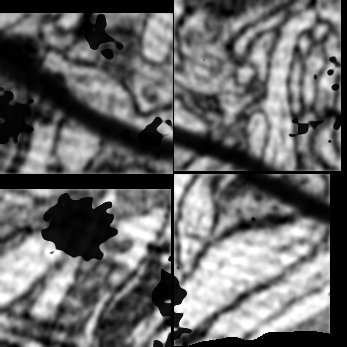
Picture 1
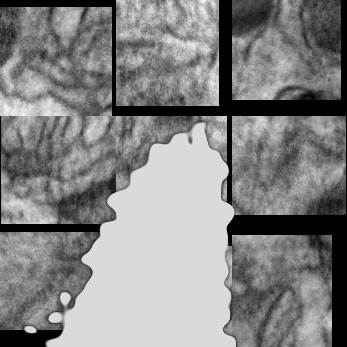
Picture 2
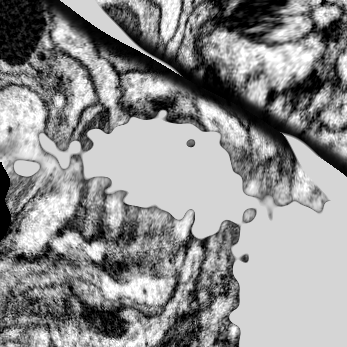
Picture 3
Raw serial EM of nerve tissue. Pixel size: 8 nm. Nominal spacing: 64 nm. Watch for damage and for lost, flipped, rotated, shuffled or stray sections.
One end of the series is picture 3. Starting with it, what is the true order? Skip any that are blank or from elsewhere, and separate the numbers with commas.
3, 2, 1

